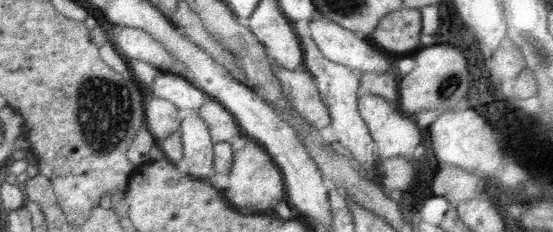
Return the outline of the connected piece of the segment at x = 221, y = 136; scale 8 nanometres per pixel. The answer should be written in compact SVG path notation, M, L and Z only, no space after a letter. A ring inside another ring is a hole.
M215 99L207 101L205 105L199 107L197 115L205 121L205 125L209 127L209 137L211 143L227 143L227 139L231 137L239 137L241 135L241 127L237 123L237 119Z

